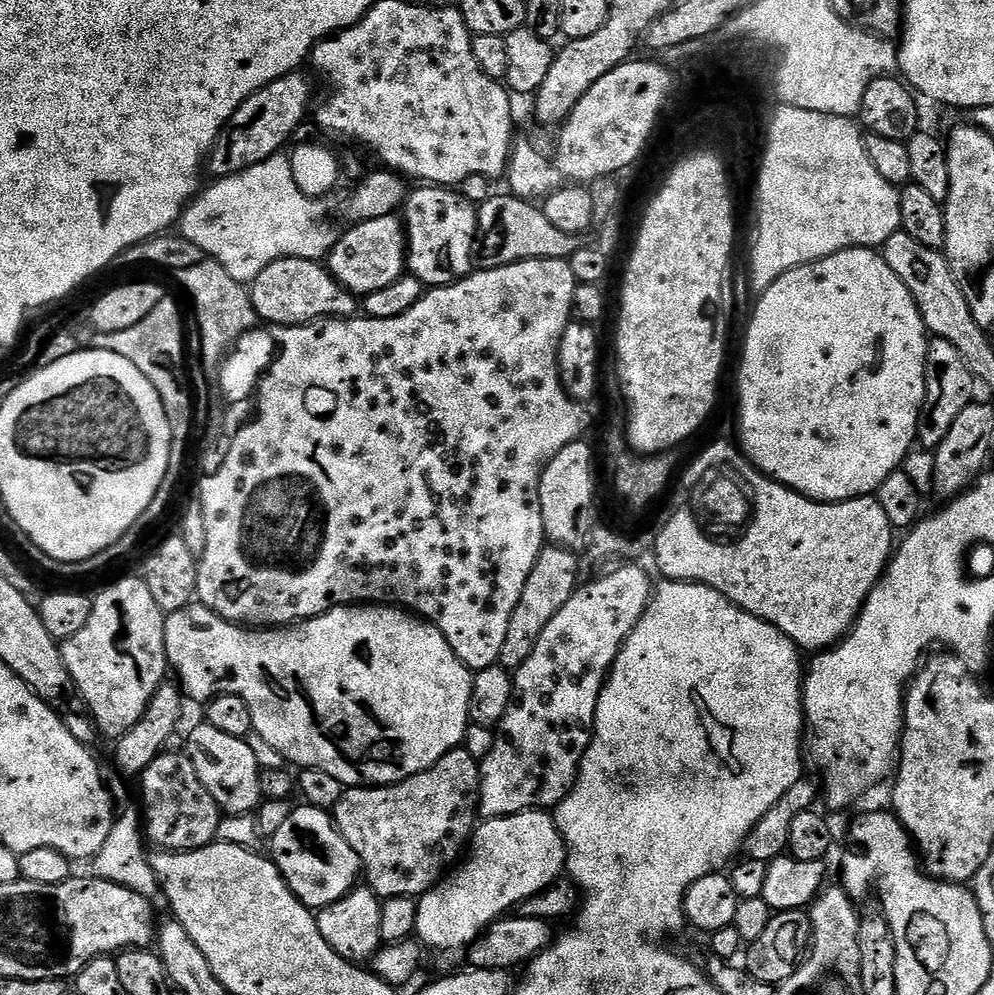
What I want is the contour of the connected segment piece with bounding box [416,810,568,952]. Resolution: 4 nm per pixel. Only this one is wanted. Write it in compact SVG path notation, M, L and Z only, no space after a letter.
M533 810L513 816L493 816L485 819L470 837L470 851L467 856L455 871L445 875L439 884L419 897L416 936L425 949L441 948L444 952L451 948L467 949L487 930L488 925L495 924L497 920L519 909L524 900L561 879L566 868L568 850L564 836L556 829L555 819L543 811Z

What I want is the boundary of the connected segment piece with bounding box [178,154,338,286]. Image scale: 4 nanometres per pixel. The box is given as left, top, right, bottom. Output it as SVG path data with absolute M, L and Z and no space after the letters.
M277 154L266 158L266 162L258 162L258 166L250 166L246 170L242 170L238 174L233 176L221 176L215 182L203 189L193 199L192 203L188 205L184 210L184 215L180 217L178 221L178 229L180 228L179 235L185 240L189 240L194 246L198 246L204 251L205 257L216 260L224 269L230 274L230 278L234 278L238 283L245 286L251 285L254 278L258 278L258 274L262 274L262 270L266 270L266 266L270 266L270 262L278 262L282 258L287 256L293 256L294 258L302 258L303 260L315 260L317 262L323 261L331 252L338 239L338 231L331 224L330 221L324 220L324 212L319 208L320 204L315 199L307 197L306 194L298 188L296 181L294 180L294 173L291 169L291 162L287 155Z

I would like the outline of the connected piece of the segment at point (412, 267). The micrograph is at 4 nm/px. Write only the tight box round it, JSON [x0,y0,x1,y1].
[402,186,478,289]

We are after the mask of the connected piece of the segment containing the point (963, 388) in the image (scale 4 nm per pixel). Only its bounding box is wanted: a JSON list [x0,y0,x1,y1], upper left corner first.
[916,339,978,450]

